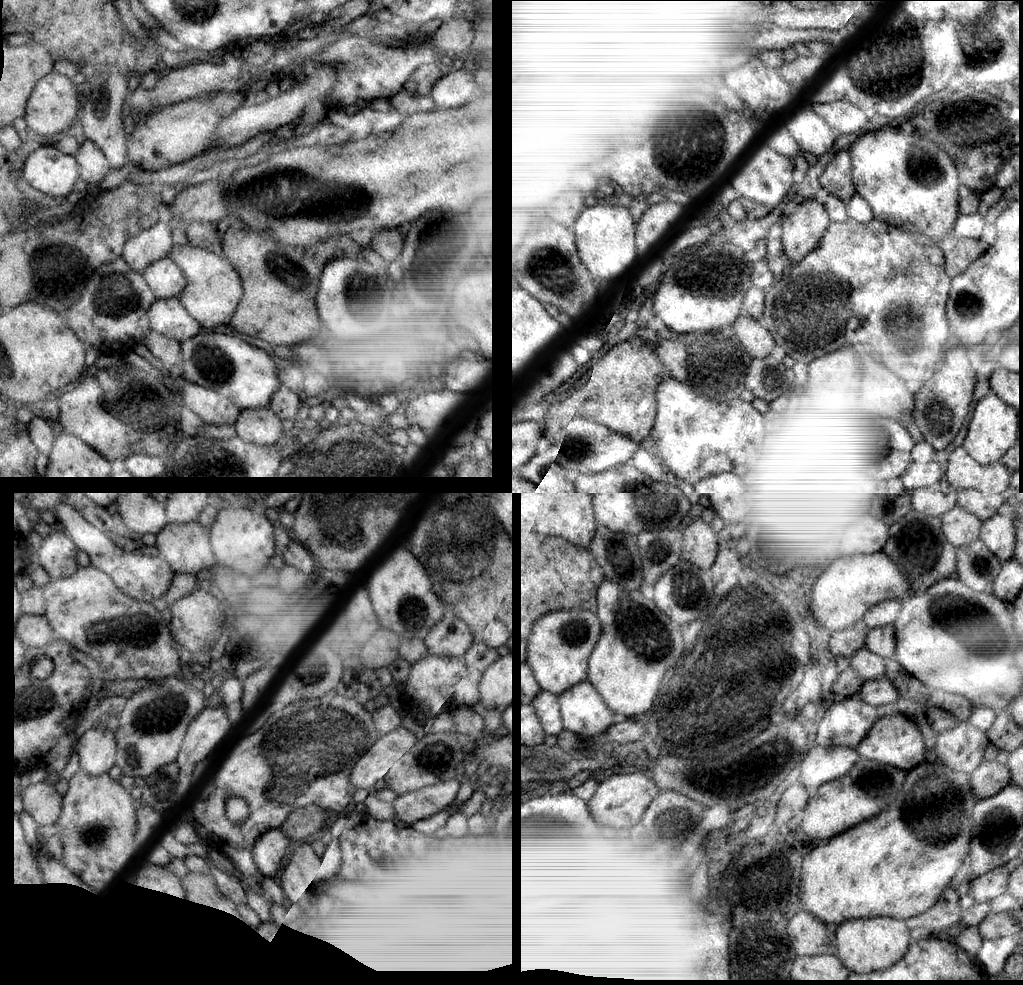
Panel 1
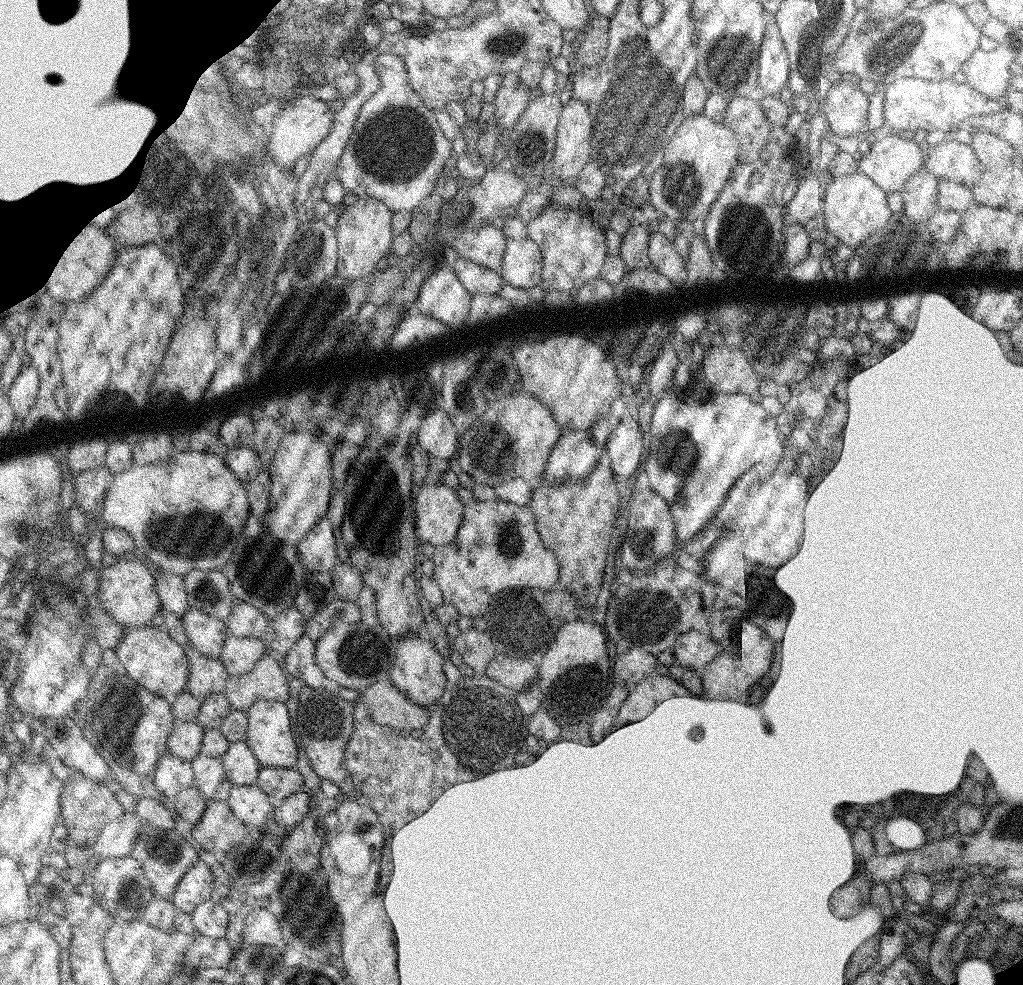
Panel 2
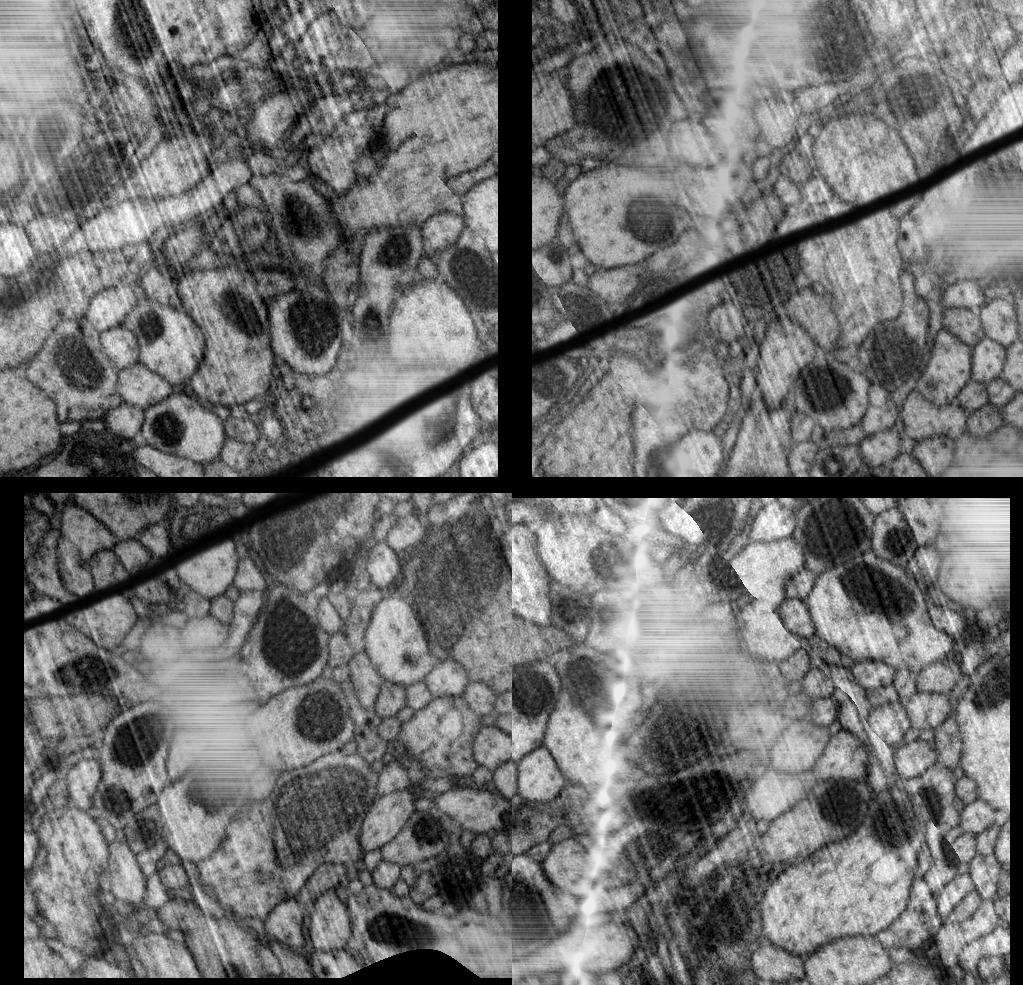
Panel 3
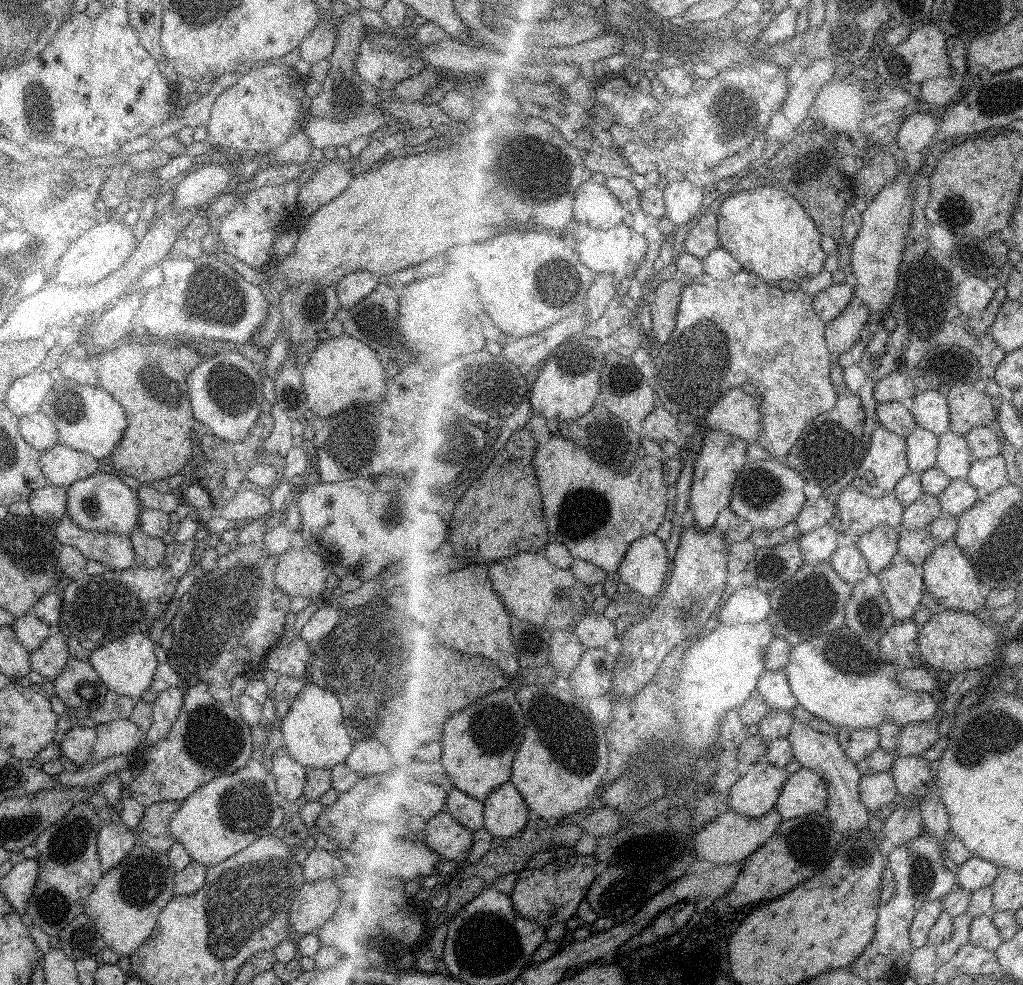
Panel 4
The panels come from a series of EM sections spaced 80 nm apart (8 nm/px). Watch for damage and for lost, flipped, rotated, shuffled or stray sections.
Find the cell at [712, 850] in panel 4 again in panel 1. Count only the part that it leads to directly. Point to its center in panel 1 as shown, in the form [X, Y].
[822, 764]

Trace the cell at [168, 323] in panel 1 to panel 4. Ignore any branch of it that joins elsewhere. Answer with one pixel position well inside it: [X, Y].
[63, 466]

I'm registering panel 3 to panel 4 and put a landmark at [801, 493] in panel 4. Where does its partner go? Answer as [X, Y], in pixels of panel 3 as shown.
[866, 396]

